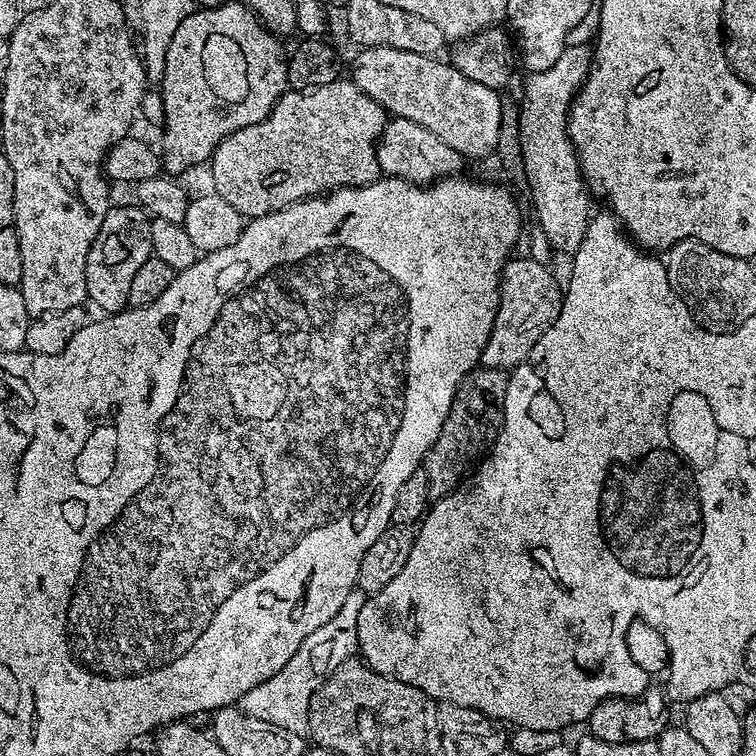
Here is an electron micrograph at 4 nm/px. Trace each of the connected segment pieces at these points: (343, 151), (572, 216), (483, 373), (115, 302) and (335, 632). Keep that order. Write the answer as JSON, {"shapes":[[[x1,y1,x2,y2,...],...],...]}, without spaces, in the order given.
{"shapes":[[[341,78,330,82,330,86,322,86,316,88,313,92,294,92,287,91,281,96,280,101,274,106,274,110,262,122,258,122,254,126,246,126,239,128,234,134,227,136,216,148,216,152,212,155,210,167,212,167,212,180,216,183,214,188,215,195,226,198,226,202,230,202,240,215,245,218,255,218,258,216,269,216,271,212,281,212,283,208,288,208,292,204,296,204,299,200,306,200,313,196,335,192,337,188,361,188,364,184,373,184,381,179,382,171,380,169,380,158,378,155,378,145,380,136,384,132,386,123,386,111,378,102,374,102,374,98,370,98,365,94,356,81,351,78]],[[569,44,549,70,529,73,518,108,519,142,528,178,529,195,551,246,573,255,583,244,592,217,591,191,584,179,579,154,568,132,568,112,589,74,594,52,588,45]],[[480,366,460,383,440,437,428,451,422,465,433,497,448,496,455,492,465,483,464,474,489,455,500,428,504,425,504,399,508,389,508,377,509,373,503,368]],[[139,206,109,207,102,222,102,230,98,230,98,238,94,238,90,254,86,258,88,300,96,303,104,314,125,311,129,307,130,282,134,282,134,274,138,274,142,262,146,262,153,255,152,220,148,213]],[[353,590,346,598,346,602,342,602,338,614,334,614,334,618,326,622,326,626,318,626,314,634,307,636,302,646,294,650,290,662,286,662,286,666,278,670,278,674,266,678,266,682,254,686,254,690,250,690,239,700,240,711,245,716,258,718,282,730,307,733,310,698,314,698,314,694,323,686,331,672,338,670,342,662,357,655,356,624,359,622,365,601,365,593]]]}

